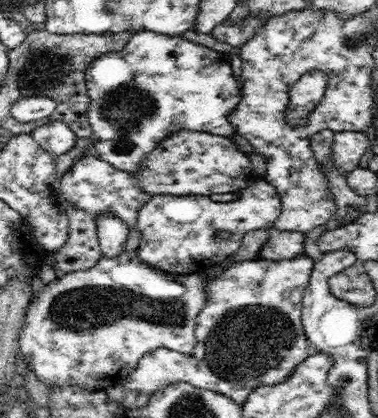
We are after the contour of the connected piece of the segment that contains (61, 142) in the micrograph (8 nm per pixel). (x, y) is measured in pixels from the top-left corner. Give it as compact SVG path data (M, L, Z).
M47 120L46 124L36 127L31 135L46 152L58 155L68 152L78 137L66 123L58 120Z

